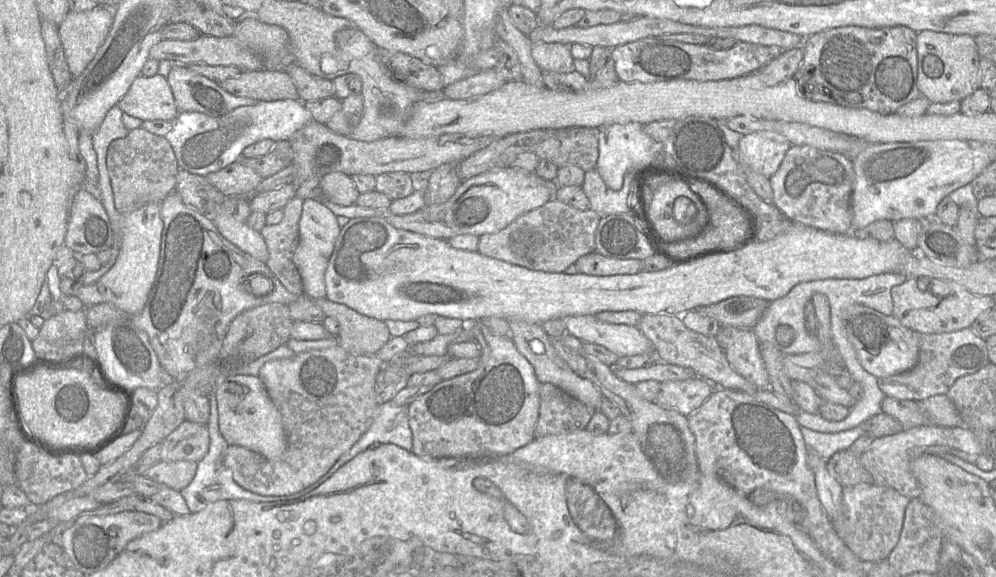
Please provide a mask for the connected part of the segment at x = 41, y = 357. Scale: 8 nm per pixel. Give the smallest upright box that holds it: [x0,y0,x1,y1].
[32,309,86,363]

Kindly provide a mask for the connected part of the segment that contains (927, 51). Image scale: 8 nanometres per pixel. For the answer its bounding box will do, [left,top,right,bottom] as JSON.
[917,30,980,103]

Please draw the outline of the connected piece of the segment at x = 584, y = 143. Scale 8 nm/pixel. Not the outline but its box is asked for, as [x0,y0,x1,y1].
[533,127,598,172]

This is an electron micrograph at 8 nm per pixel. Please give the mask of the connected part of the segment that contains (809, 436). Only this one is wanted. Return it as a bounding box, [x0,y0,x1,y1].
[800,426,864,461]

